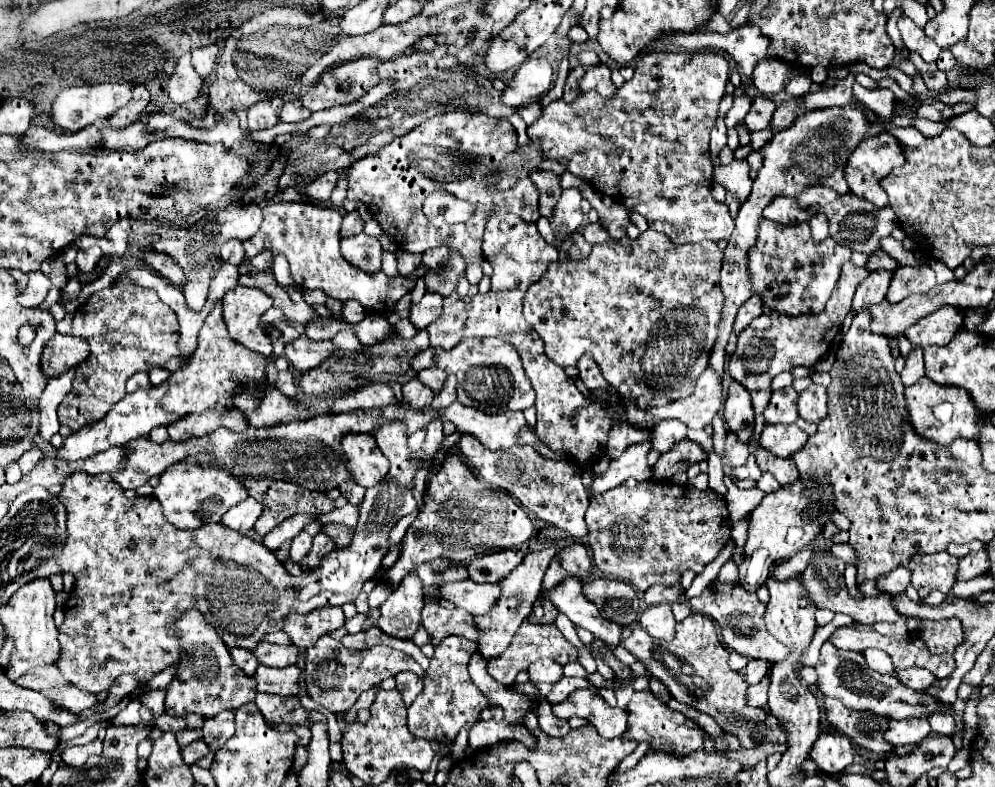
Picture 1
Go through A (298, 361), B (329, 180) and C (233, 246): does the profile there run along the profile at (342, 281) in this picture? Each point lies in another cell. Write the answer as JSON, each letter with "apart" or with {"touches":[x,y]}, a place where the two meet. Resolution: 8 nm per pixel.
{"A":"apart","B":{"touches":[317,202]},"C":{"touches":[244,251]}}

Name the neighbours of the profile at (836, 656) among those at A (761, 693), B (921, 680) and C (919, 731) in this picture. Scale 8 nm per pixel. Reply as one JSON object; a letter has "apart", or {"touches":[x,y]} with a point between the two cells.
{"A":"apart","B":{"touches":[908,687]},"C":{"touches":[907,717]}}

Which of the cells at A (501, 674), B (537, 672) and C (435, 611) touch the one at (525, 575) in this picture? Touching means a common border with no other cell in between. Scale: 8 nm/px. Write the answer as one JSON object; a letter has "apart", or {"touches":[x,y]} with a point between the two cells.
{"A":{"touches":[509,642]},"B":"apart","C":{"touches":[477,627]}}

